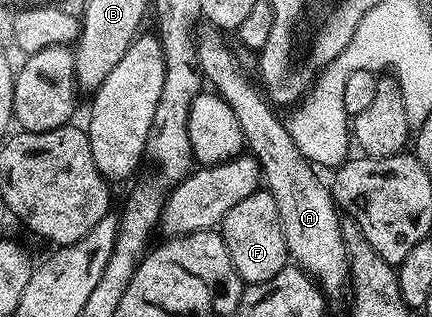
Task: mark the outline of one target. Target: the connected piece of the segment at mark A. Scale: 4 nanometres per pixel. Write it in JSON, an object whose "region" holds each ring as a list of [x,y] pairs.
{"region":[[[204,23],[196,31],[198,58],[203,78],[218,96],[225,99],[240,122],[245,148],[262,169],[265,188],[276,199],[284,227],[286,251],[293,264],[307,270],[327,294],[343,292],[350,268],[346,248],[340,235],[342,217],[334,204],[331,190],[318,182],[315,170],[296,147],[287,124],[280,122],[275,108],[261,88],[246,75],[241,61],[227,47],[225,34],[217,27]]]}

